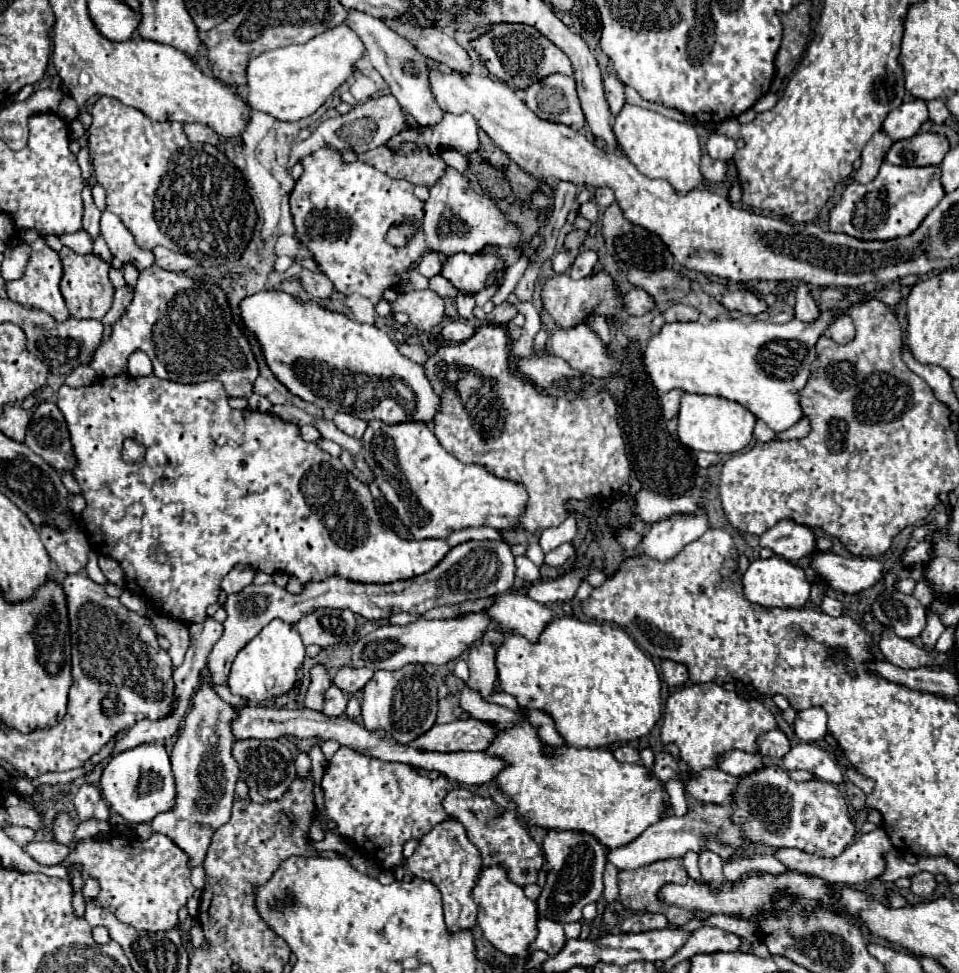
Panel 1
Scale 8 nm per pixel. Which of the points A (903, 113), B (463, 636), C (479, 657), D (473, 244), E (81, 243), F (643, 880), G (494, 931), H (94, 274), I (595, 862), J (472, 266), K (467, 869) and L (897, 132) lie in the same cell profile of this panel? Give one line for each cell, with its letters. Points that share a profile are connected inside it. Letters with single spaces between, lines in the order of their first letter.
A L
B
C
D
E
F
G
H
I
J
K

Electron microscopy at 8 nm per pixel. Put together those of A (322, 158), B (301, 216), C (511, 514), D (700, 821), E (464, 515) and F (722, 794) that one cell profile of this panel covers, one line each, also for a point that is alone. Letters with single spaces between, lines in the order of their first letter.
A B
C E
D
F

